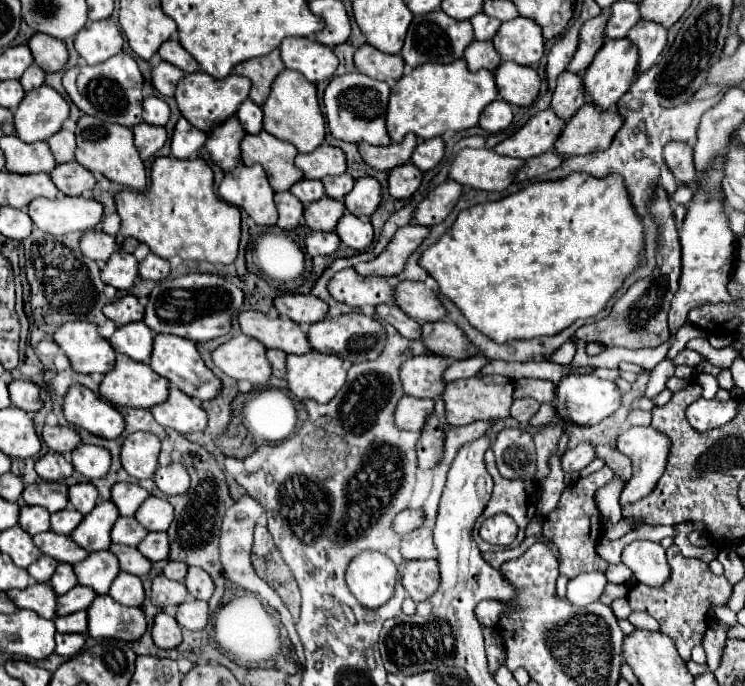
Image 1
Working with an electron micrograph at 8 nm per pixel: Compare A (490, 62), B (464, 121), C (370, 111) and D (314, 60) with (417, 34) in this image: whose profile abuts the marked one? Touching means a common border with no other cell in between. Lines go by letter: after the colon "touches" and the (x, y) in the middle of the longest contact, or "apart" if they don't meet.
A: touches (466, 48)
B: touches (435, 62)
C: apart
D: apart

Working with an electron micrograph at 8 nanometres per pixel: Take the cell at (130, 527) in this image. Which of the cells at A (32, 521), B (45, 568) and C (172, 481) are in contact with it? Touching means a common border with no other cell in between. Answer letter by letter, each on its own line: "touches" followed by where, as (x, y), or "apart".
A: apart
B: apart
C: apart

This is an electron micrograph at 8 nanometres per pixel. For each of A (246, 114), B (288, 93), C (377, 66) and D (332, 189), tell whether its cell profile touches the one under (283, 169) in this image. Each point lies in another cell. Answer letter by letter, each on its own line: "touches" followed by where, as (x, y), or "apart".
A: touches (254, 133)
B: touches (281, 139)
C: apart
D: apart

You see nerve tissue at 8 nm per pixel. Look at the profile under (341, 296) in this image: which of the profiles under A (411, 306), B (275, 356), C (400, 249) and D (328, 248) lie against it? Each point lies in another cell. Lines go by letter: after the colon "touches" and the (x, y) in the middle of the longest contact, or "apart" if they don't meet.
A: touches (393, 294)
B: apart
C: touches (369, 275)
D: apart

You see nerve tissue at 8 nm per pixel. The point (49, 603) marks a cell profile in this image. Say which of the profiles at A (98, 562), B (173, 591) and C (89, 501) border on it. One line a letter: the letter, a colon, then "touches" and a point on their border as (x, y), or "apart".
A: apart
B: apart
C: apart

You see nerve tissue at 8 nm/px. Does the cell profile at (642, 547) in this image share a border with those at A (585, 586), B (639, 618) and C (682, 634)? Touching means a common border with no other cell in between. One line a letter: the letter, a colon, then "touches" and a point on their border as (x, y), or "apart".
A: apart
B: apart
C: touches (668, 576)

